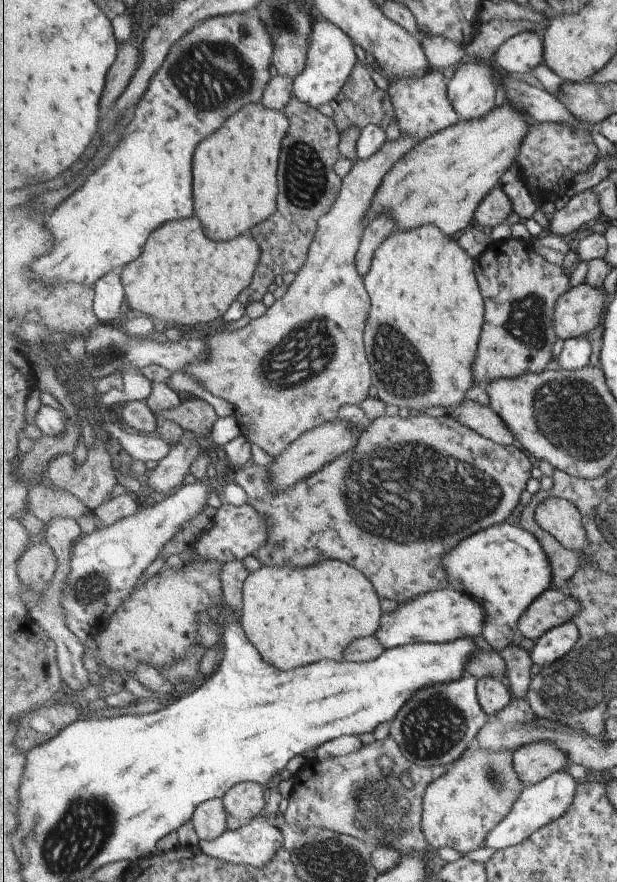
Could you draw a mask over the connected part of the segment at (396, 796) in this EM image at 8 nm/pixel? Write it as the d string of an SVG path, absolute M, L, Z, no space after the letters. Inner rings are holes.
M391 736L362 746L351 755L332 757L325 761L308 758L305 764L294 775L294 789L289 798L289 807L284 814L285 821L296 827L325 827L337 831L345 837L359 837L366 841L373 850L381 845L389 845L399 849L403 855L413 851L421 854L432 853L423 829L424 796L426 788L448 771L447 766L420 767L411 762L405 755L400 744ZM383 754L395 759L395 770L386 775L377 766L377 759Z

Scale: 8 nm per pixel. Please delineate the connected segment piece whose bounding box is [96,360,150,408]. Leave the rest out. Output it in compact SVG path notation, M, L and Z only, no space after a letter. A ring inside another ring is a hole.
M126 360L123 368L123 389L111 388L102 395L97 395L96 403L103 408L107 404L117 402L145 401L149 398L150 382L138 372L140 368L134 366Z

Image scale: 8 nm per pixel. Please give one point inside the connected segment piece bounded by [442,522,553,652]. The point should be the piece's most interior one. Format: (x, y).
(506, 568)

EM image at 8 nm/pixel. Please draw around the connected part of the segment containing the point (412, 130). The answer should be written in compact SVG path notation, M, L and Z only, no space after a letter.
M433 68L424 77L416 77L415 79L393 78L389 83L388 91L392 96L392 105L401 133L411 135L416 139L416 142L435 136L438 132L455 126L461 121L461 117L449 98L448 84L445 84L443 74L434 71Z

